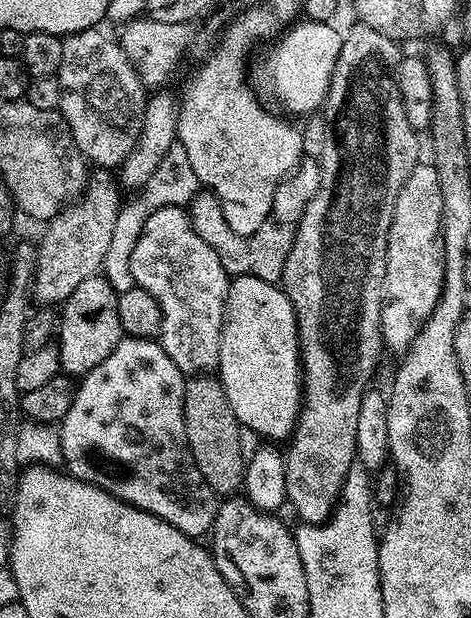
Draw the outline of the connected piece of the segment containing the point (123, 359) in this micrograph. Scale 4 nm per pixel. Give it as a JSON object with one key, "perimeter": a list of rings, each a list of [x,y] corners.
{"perimeter":[[[123,337],[122,342],[112,348],[108,360],[100,360],[100,364],[77,383],[72,408],[68,408],[60,423],[62,461],[65,473],[73,478],[98,486],[198,540],[203,537],[201,534],[211,533],[220,502],[204,476],[200,476],[200,468],[196,468],[190,451],[184,424],[186,384],[182,370],[172,364],[161,341]]]}

